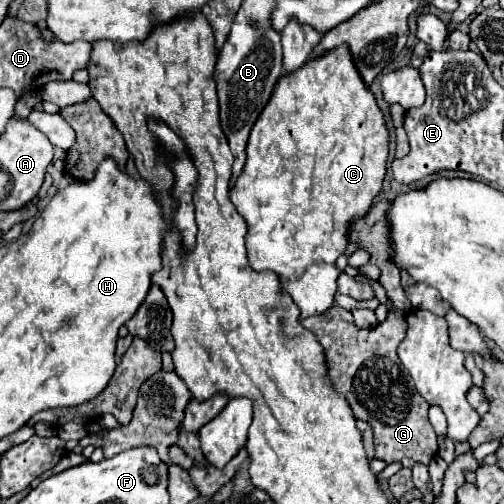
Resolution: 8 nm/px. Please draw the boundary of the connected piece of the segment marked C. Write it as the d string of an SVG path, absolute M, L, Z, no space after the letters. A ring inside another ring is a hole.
M334 48L332 52L328 52L328 56L322 56L320 60L312 60L312 64L306 62L296 72L282 76L282 80L276 84L276 92L272 92L272 100L266 104L264 112L258 116L250 132L246 154L248 158L246 158L244 170L238 176L234 188L230 190L230 200L236 206L236 212L246 220L246 226L248 226L248 234L246 234L248 262L254 270L272 270L274 274L278 274L282 290L292 296L294 304L302 312L302 318L322 314L334 304L334 294L338 290L336 280L340 276L340 270L336 268L336 258L348 246L348 232L350 232L352 222L366 216L366 212L372 206L374 196L382 190L382 180L386 174L386 158L388 158L388 130L384 126L384 114L378 108L368 86L360 80L360 76L356 76L356 68L352 68L352 60L348 60L348 48Z

